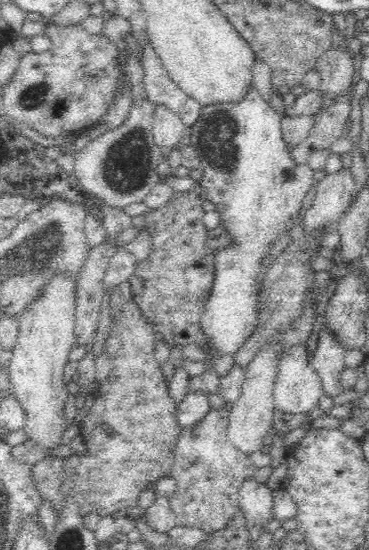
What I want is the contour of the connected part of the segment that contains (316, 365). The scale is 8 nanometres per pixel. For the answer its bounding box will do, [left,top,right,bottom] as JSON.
[310,330,346,398]

